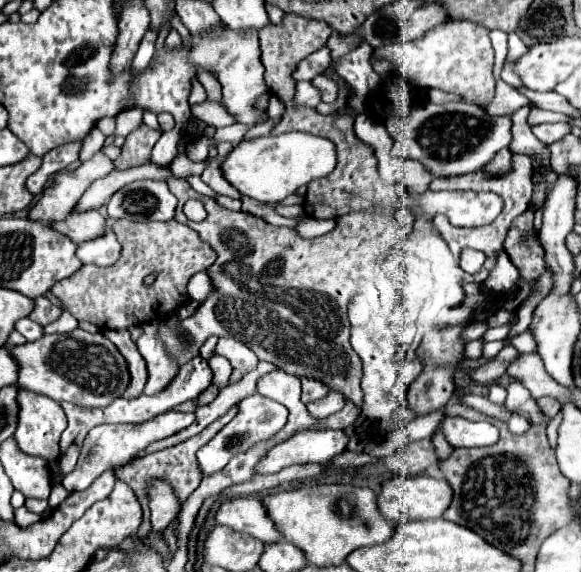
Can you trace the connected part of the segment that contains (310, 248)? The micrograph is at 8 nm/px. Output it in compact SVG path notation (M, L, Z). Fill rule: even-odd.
M170 178L168 180L170 192L178 198L176 208L176 220L180 224L190 226L200 234L204 242L212 246L212 250L218 254L216 262L210 266L208 276L212 278L212 284L216 292L196 310L194 316L186 320L178 320L178 324L172 326L158 326L158 336L166 350L172 354L179 367L199 355L199 348L206 342L208 336L226 336L226 338L238 338L244 342L258 360L266 360L274 364L276 368L294 374L298 378L318 378L320 382L326 382L326 386L332 392L340 392L344 400L350 400L354 406L362 410L362 362L354 348L348 342L350 336L350 322L346 316L348 300L358 292L358 280L362 274L358 274L360 264L368 264L372 256L378 256L392 246L404 242L410 236L412 230L412 218L406 208L396 208L390 216L380 216L376 212L364 210L364 212L350 212L338 218L338 226L318 238L302 238L292 228L284 226L272 226L264 222L258 216L246 214L246 212L230 212L226 208L220 208L212 198L202 196L190 188L186 180ZM196 198L204 204L208 216L202 222L192 222L182 212L184 204Z

